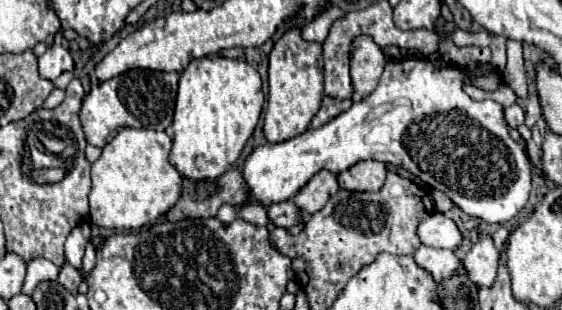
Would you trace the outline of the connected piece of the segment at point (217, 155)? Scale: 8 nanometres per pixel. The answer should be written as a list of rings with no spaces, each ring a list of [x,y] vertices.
[[[207,56],[191,60],[181,72],[179,92],[173,118],[173,148],[171,164],[181,176],[191,180],[217,178],[237,162],[245,142],[251,138],[265,96],[261,92],[259,72],[245,60],[225,56]]]

